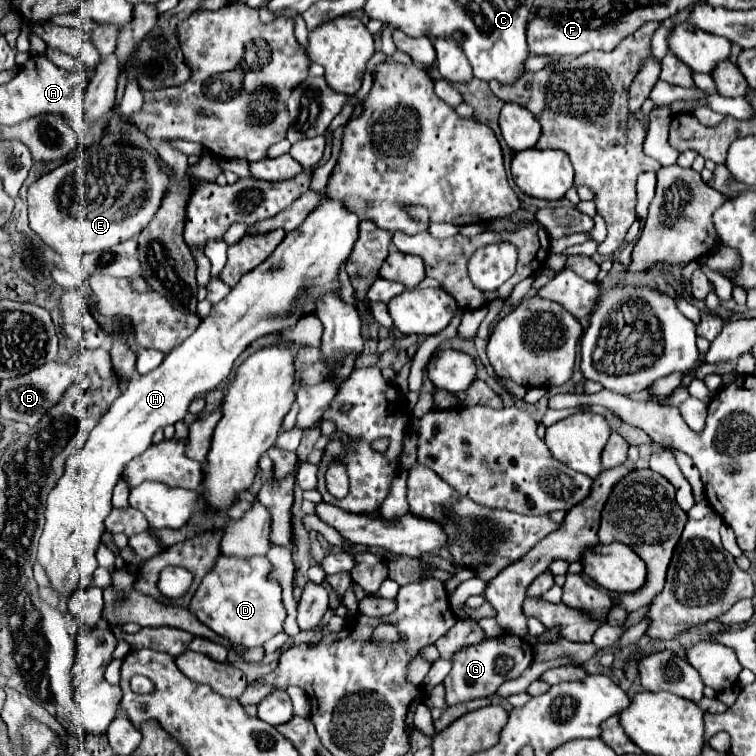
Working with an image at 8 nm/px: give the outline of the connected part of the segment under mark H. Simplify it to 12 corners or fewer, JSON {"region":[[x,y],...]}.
{"region":[[326,200],[126,384],[46,500],[38,562],[90,584],[126,462],[250,342],[314,314],[358,222]]}

